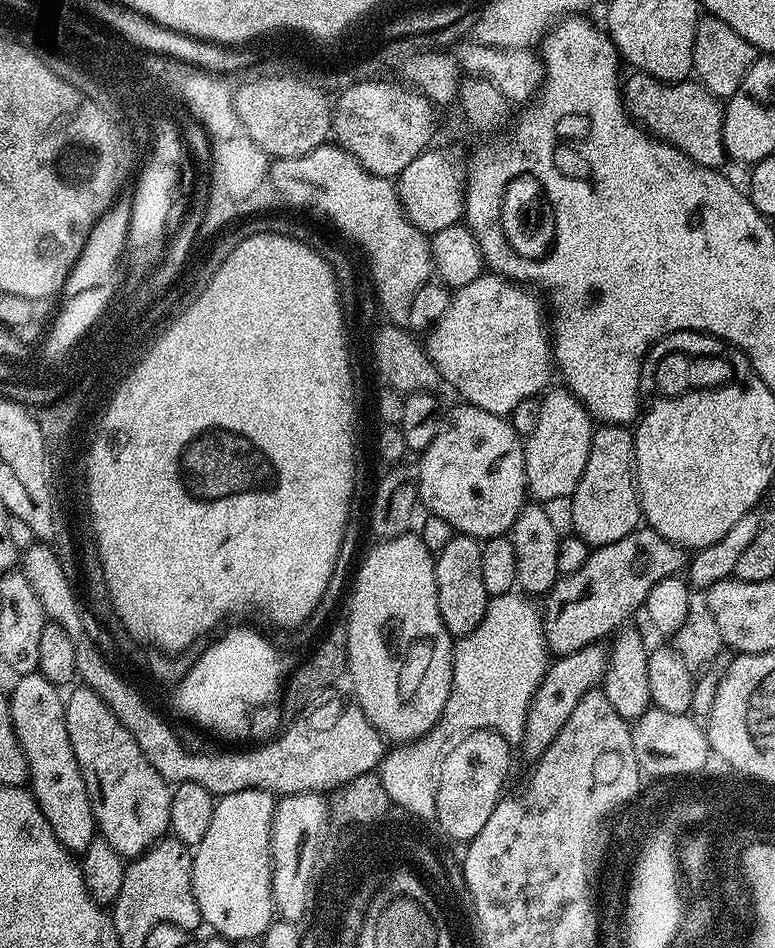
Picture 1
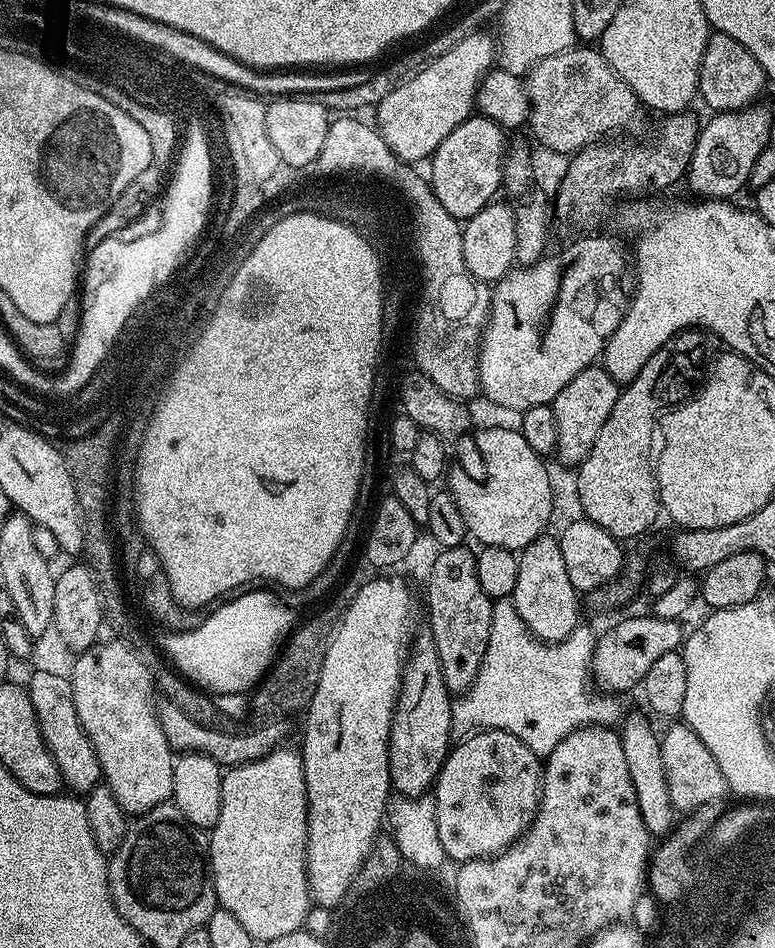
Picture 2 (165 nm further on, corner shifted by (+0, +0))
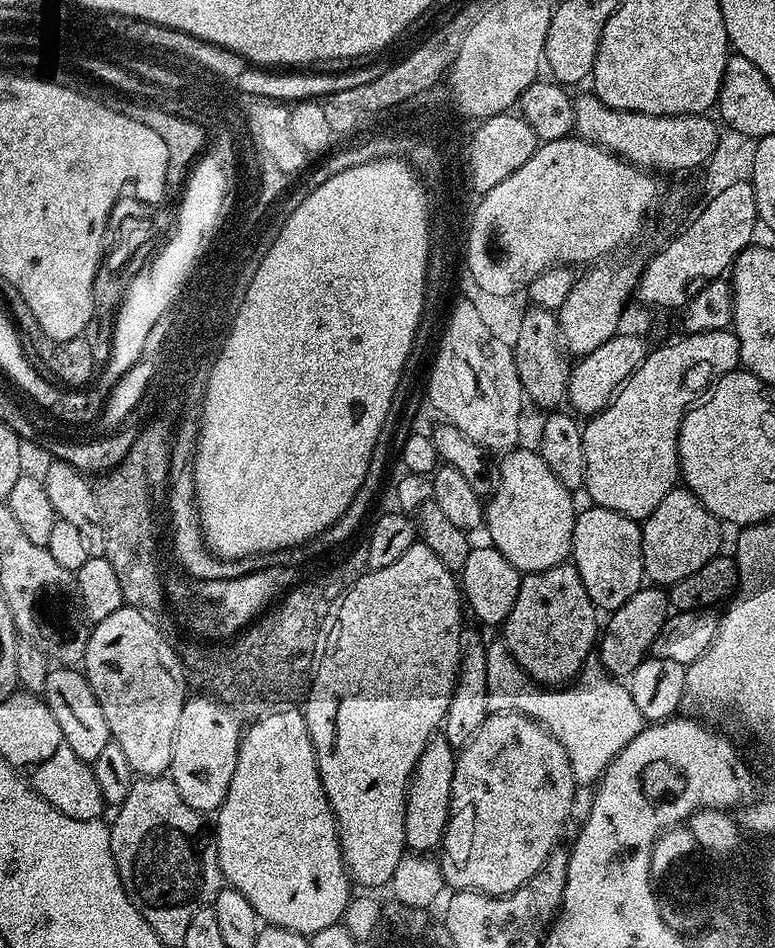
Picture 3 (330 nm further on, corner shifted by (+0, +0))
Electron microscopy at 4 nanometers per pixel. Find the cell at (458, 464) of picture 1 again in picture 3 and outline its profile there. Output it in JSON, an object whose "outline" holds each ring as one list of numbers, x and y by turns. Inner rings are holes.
{"outline":[[517,446,505,451,499,457,500,460,500,485,496,488,496,493,486,504,484,513,484,524,488,528,488,536,491,547,497,548,506,559,522,574,529,572,541,572,547,568,553,568,565,563,569,559,572,550,572,535,574,534,574,522,578,505,572,501,573,493,558,478,554,478,554,473,546,462,542,462,539,451,532,452,525,446]]}

